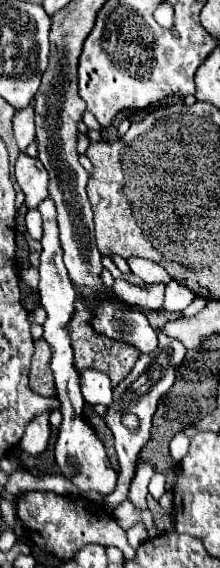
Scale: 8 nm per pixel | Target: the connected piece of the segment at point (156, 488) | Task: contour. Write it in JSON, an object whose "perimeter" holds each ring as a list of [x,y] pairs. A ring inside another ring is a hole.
{"perimeter":[[[156,473],[150,480],[148,491],[156,500],[159,500],[160,497],[166,492],[165,485],[165,476],[161,473]]]}

